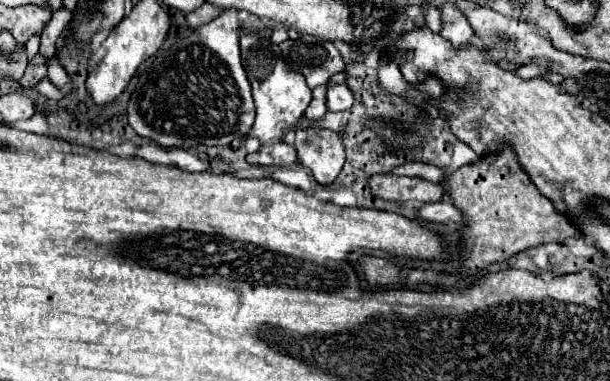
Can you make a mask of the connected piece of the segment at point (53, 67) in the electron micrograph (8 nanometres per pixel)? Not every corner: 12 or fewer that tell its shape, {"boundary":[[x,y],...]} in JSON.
{"boundary":[[56,58],[48,63],[47,76],[58,88],[71,82]]}

